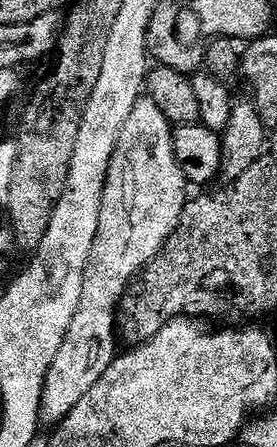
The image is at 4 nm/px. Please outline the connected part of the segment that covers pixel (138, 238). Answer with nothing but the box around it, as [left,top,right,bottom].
[41,97,187,425]

